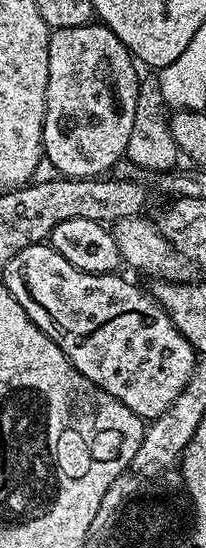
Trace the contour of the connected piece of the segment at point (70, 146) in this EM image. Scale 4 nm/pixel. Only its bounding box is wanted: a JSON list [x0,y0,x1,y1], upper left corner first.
[42,22,140,178]

